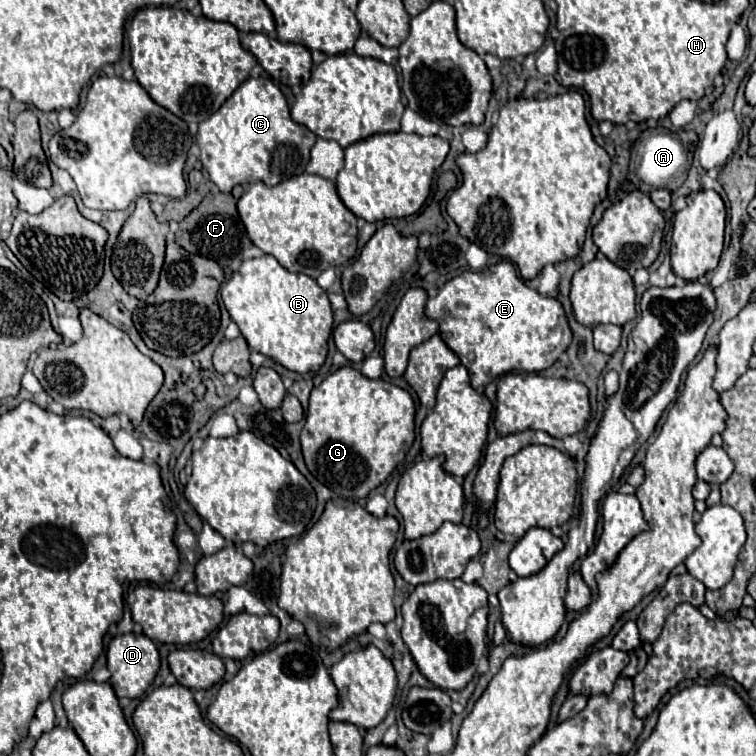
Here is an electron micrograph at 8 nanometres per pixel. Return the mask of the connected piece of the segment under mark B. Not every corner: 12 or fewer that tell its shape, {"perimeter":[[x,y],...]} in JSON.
{"perimeter":[[272,255],[248,259],[222,301],[252,351],[316,373],[324,289]]}

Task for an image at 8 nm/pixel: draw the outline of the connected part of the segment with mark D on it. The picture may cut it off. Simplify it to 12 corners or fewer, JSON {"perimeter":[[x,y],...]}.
{"perimeter":[[118,635],[108,645],[116,697],[136,699],[160,669],[144,635]]}

